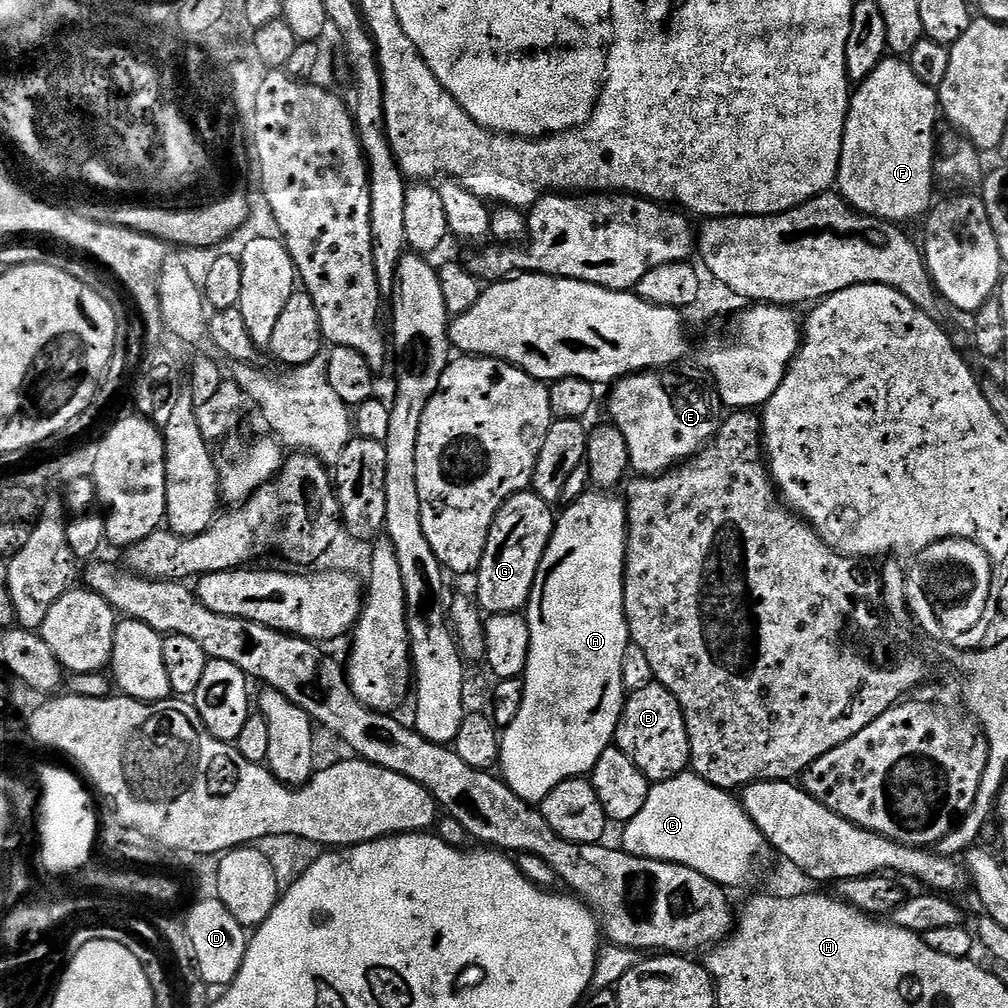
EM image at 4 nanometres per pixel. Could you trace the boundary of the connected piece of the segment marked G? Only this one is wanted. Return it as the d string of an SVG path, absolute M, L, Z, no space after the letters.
M531 490L514 494L500 507L490 526L486 550L474 576L474 596L485 613L523 613L527 609L530 590L538 574L538 566L546 554L546 546L556 529L557 519L553 505L542 502L542 498L538 498L538 494Z

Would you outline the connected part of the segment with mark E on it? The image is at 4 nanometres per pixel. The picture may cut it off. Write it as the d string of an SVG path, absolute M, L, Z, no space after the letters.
M656 370L637 372L615 381L612 397L608 400L611 423L626 438L631 471L637 477L653 475L652 444L660 444L660 472L669 472L677 464L692 459L718 434L722 423L720 393L707 392L700 384L684 376L668 376L663 380Z

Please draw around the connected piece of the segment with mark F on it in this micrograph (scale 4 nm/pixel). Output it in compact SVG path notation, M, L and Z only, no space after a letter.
M885 58L865 80L855 85L856 93L847 101L848 116L842 138L840 169L836 175L839 195L856 211L866 216L876 216L897 226L907 225L907 220L919 221L934 203L934 165L938 151L937 89L926 86L904 58Z

